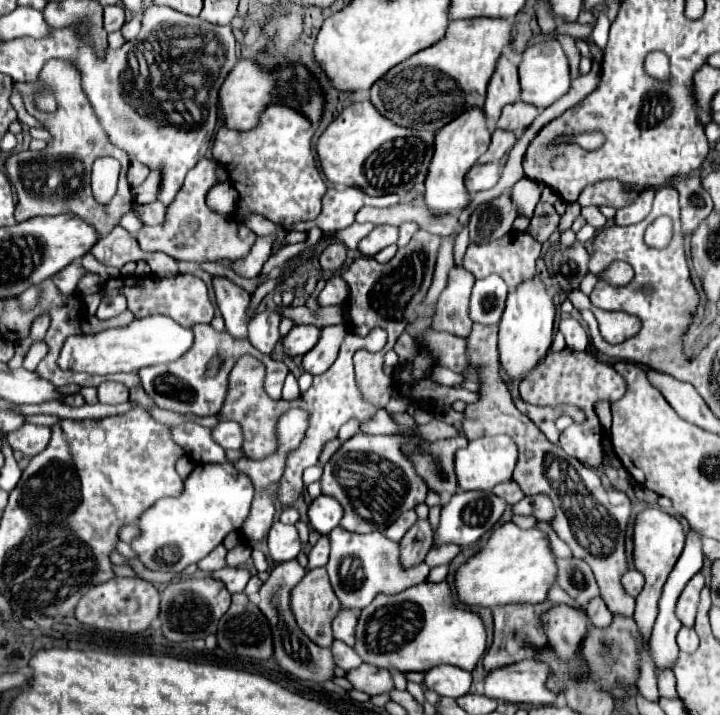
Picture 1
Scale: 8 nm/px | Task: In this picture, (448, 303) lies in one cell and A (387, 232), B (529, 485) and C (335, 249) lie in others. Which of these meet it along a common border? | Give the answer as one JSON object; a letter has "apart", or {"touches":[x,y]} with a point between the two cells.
{"A":"apart","B":{"touches":[470,331]},"C":"apart"}

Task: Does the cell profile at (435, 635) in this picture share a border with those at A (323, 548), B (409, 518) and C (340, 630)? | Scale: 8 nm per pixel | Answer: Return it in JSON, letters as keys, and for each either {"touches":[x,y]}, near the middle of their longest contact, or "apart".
{"A":"apart","B":"apart","C":{"touches":[355,629]}}

